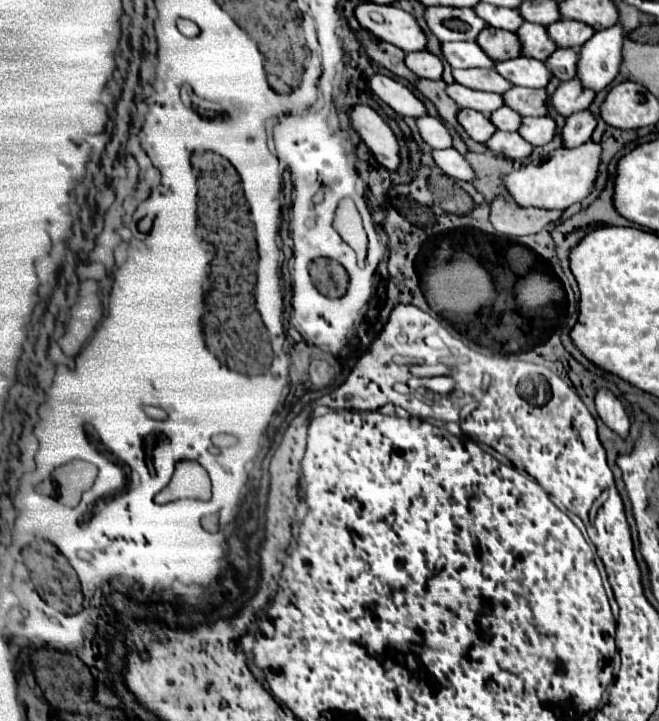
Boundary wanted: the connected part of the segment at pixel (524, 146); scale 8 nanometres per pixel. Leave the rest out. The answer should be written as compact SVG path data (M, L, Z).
M495 132L487 142L485 146L497 154L503 154L507 158L513 158L513 160L521 160L521 158L527 158L531 152L533 152L533 146L523 140L517 132Z

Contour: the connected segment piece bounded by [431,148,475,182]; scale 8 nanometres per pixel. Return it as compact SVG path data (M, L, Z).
M445 148L445 150L433 150L431 152L433 162L451 178L457 180L467 180L471 182L471 178L475 178L475 172L471 170L471 166L467 166L467 160L455 150L455 148Z

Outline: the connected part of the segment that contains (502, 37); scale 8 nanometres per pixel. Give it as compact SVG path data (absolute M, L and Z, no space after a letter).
M483 28L475 40L481 50L493 60L509 60L521 54L519 50L519 42L515 38L515 32L507 32L507 30L499 30L499 28Z

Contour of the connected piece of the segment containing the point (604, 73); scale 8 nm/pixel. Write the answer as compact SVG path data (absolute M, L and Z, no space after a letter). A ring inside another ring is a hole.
M615 24L607 30L595 32L579 50L579 68L577 78L583 88L603 90L619 74L621 46L625 30L621 24Z

